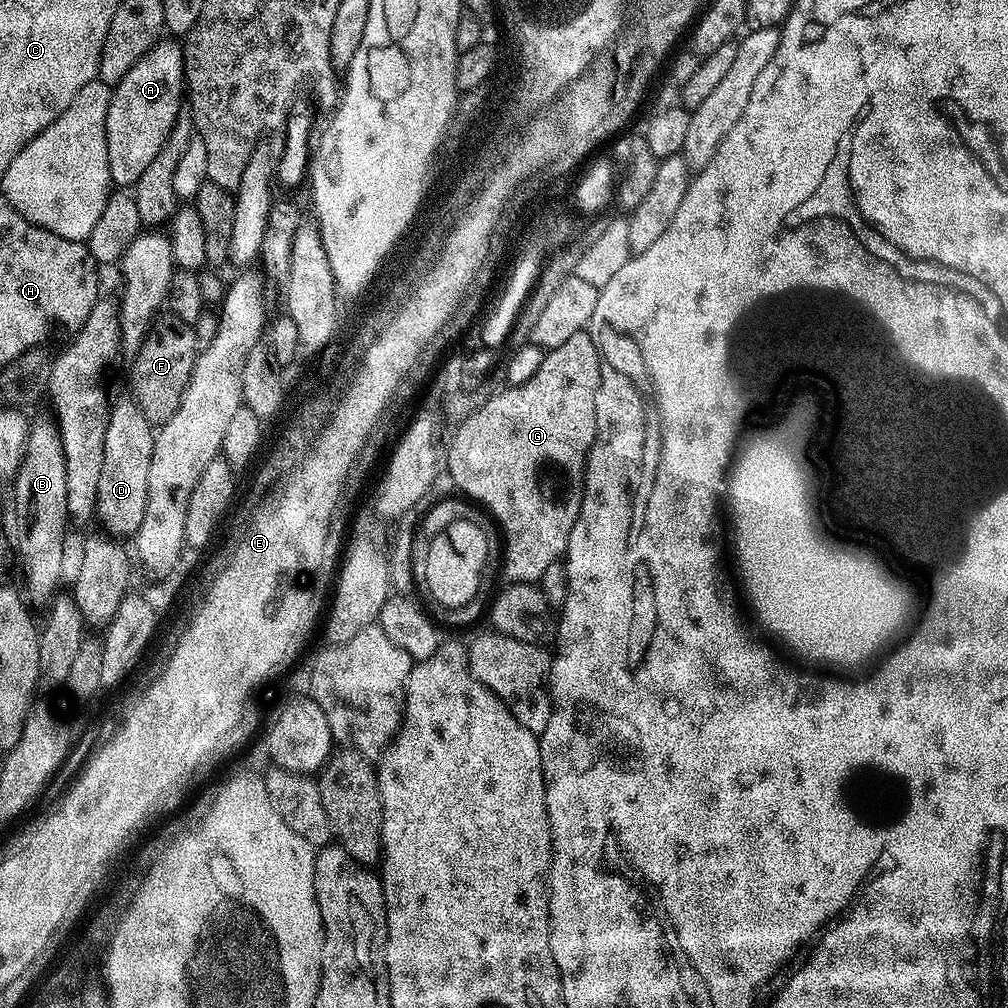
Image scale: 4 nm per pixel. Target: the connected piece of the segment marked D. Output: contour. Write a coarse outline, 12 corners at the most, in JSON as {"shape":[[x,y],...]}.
{"shape":[[135,403],[108,414],[95,519],[135,534],[153,425]]}

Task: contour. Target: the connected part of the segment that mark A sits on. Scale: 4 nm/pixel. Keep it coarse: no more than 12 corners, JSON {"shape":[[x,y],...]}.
{"shape":[[153,46],[111,89],[112,184],[135,185],[182,111],[182,52]]}

